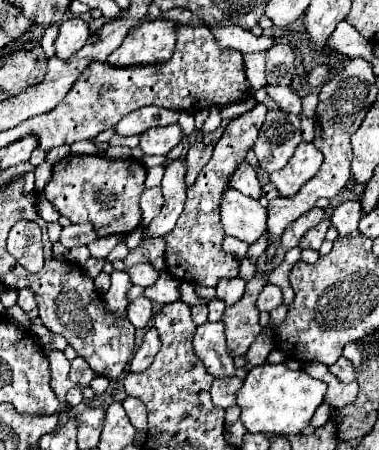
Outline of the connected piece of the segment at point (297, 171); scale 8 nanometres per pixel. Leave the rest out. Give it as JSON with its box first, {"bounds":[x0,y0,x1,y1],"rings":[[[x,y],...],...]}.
{"bounds":[270,141,322,197],"rings":[[[302,141],[296,147],[292,161],[288,161],[284,169],[272,173],[270,181],[276,185],[282,197],[294,197],[298,189],[316,175],[320,165],[322,165],[322,153],[310,141]]]}

